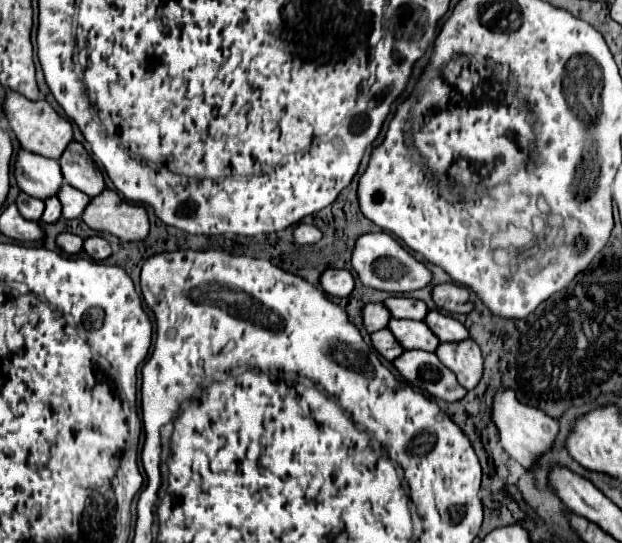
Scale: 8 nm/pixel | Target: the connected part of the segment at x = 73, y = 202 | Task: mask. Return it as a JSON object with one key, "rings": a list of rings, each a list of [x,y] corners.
{"rings":[[[69,184],[61,186],[61,194],[57,194],[57,198],[63,204],[63,218],[67,220],[75,220],[83,214],[85,206],[91,202],[91,198],[87,194],[83,194],[81,190],[75,190]]]}

